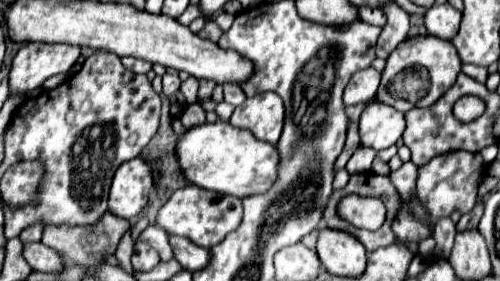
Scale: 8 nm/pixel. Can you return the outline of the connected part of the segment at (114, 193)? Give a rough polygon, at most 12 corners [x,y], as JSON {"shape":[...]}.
{"shape":[[143,157],[125,161],[113,177],[109,211],[133,219],[153,187]]}

